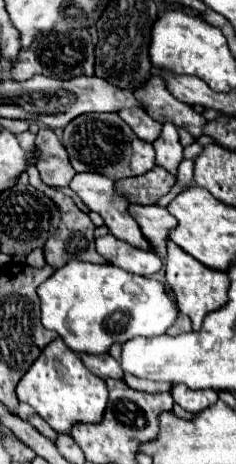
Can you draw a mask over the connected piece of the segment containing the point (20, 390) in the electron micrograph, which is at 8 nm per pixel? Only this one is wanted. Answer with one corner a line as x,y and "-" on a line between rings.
61,338
53,340
47,350
37,358
35,366
23,376
23,382
17,386
17,396
21,402
27,402
53,430
59,434
71,434
75,424
97,424
103,418
107,406
107,386
105,380
91,374
81,358
65,346

